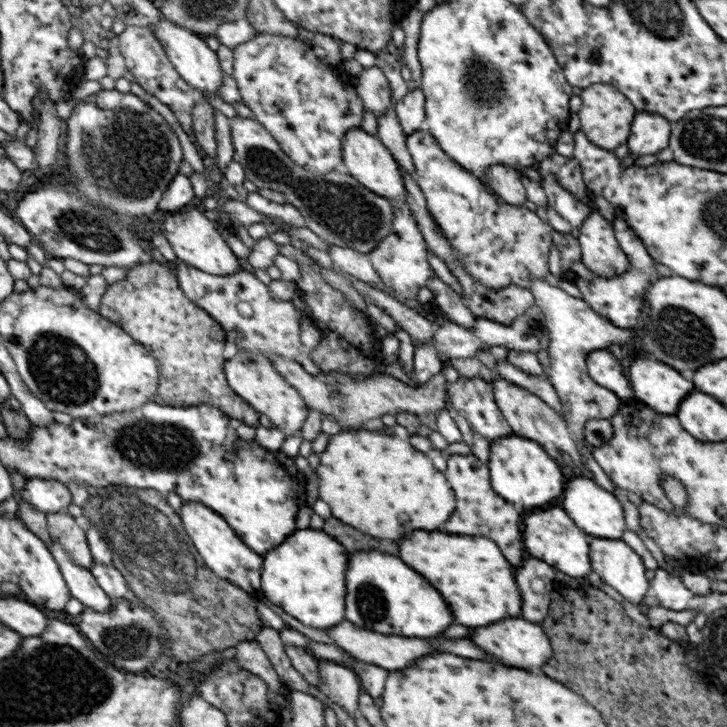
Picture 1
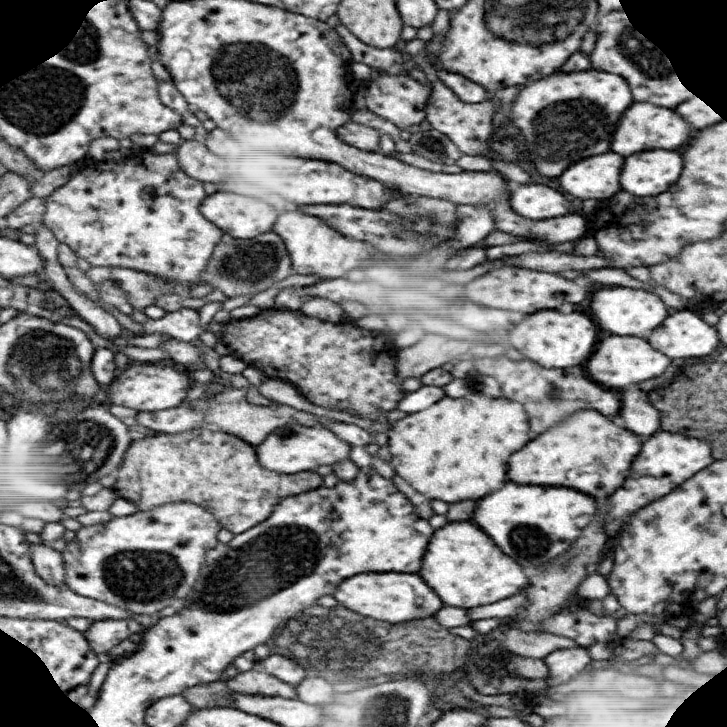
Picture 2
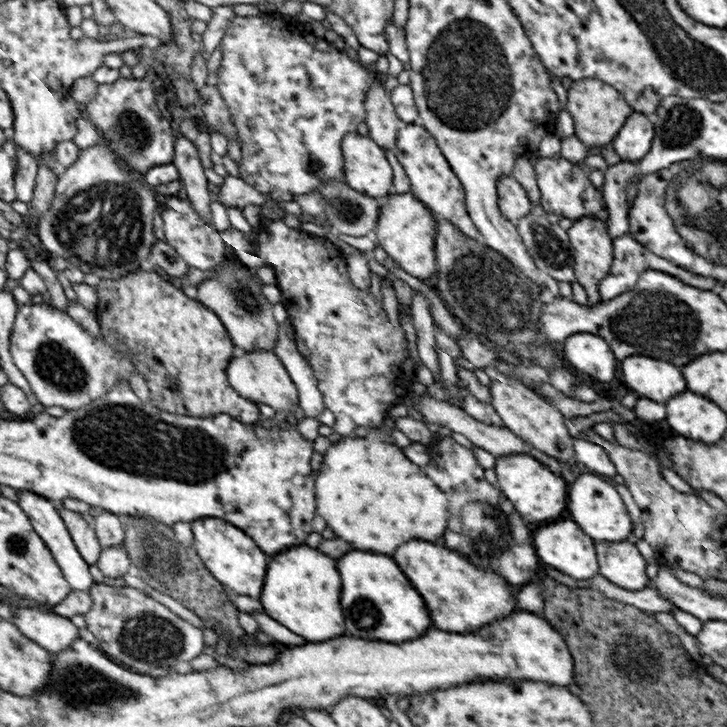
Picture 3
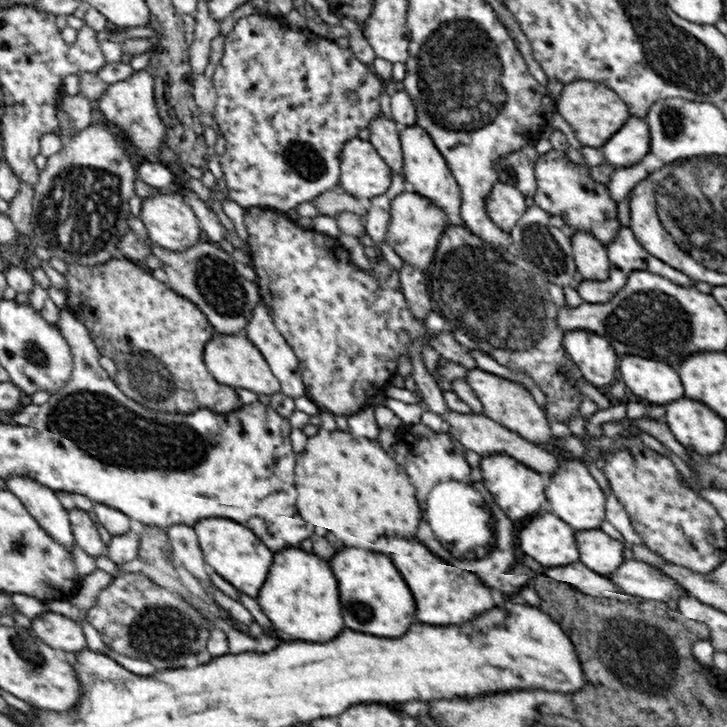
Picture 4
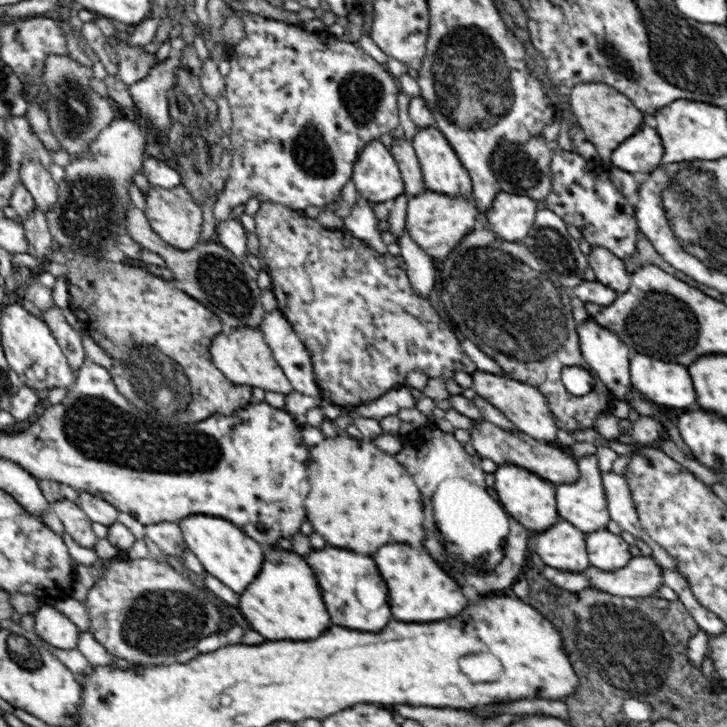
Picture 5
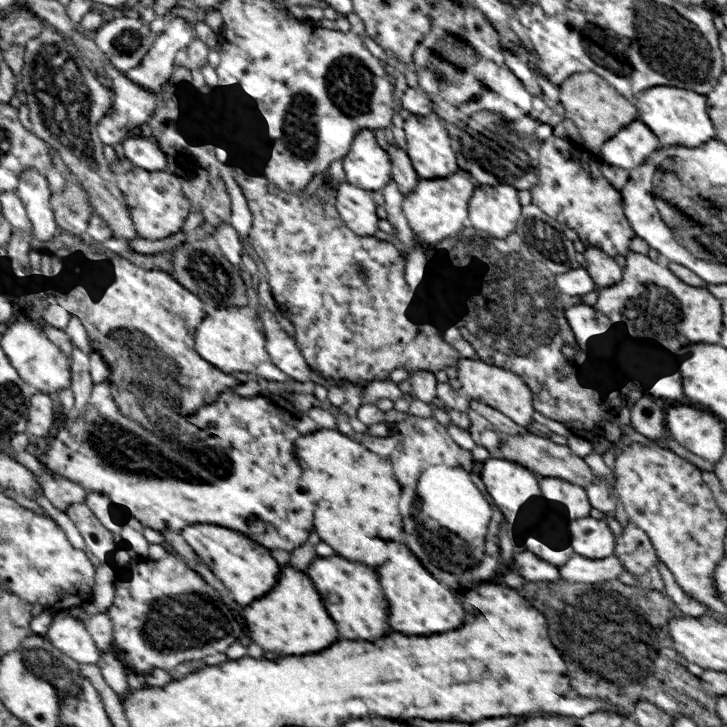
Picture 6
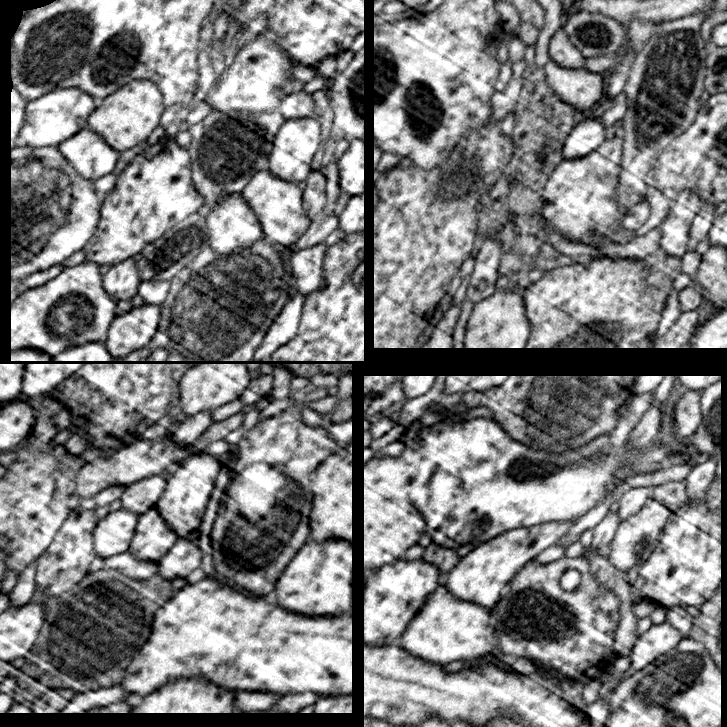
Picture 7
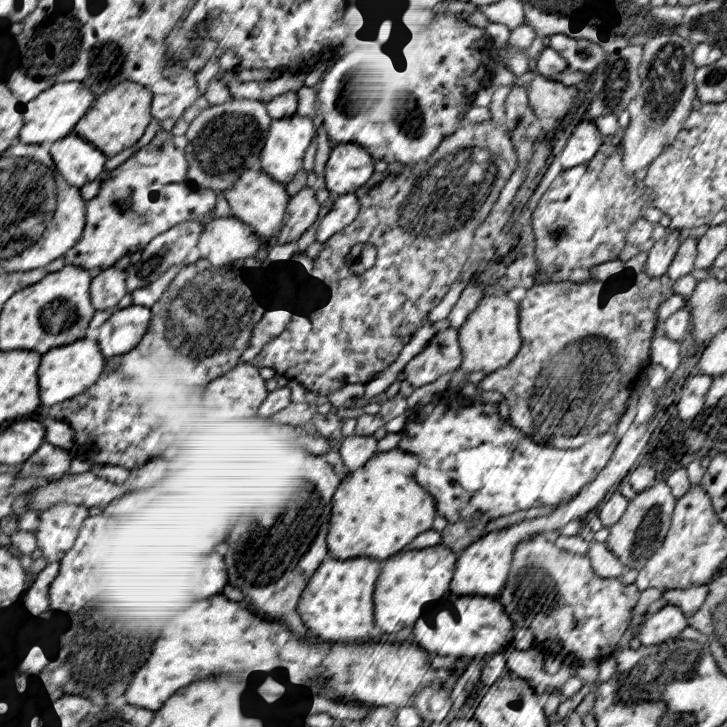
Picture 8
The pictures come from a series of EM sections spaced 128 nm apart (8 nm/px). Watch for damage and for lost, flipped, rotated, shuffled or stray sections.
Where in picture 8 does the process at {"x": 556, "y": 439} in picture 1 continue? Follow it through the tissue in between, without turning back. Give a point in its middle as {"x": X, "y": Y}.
{"x": 236, "y": 395}

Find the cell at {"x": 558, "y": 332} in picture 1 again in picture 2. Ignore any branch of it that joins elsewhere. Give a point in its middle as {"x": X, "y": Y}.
{"x": 275, "y": 81}

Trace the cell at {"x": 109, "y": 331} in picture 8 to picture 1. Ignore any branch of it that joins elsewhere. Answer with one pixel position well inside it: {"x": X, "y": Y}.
{"x": 602, "y": 365}

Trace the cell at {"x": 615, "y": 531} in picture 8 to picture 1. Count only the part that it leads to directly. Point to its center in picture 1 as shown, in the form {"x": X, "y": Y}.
{"x": 64, "y": 529}

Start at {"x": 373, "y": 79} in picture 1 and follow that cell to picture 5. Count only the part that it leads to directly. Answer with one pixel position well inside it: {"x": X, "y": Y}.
{"x": 402, "y": 150}

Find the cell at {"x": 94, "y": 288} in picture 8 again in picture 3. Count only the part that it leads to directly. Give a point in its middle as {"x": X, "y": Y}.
{"x": 594, "y": 247}

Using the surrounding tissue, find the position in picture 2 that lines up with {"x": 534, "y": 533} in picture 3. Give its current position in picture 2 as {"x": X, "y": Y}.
{"x": 594, "y": 372}

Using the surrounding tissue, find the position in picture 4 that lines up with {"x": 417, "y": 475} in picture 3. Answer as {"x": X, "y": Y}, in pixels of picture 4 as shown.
{"x": 398, "y": 465}

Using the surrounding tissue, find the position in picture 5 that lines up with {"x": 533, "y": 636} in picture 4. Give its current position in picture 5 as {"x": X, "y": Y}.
{"x": 522, "y": 632}

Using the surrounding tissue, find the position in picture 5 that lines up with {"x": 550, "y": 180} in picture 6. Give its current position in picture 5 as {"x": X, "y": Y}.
{"x": 562, "y": 190}

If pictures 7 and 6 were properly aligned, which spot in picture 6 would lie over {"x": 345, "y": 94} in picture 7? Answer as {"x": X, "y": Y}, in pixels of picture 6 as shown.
{"x": 379, "y": 87}

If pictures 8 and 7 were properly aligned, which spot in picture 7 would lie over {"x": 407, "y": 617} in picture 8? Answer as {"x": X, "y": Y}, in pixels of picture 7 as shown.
{"x": 401, "y": 629}

